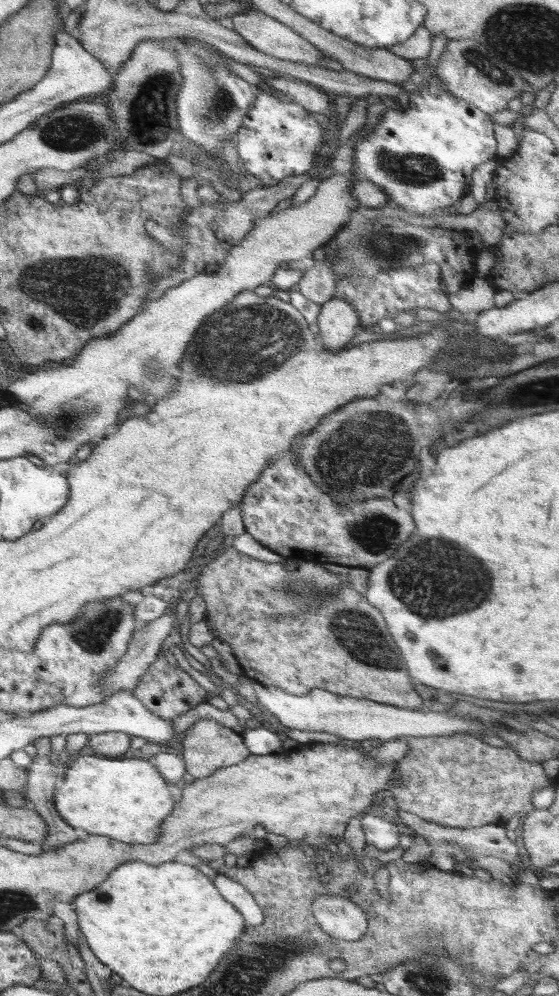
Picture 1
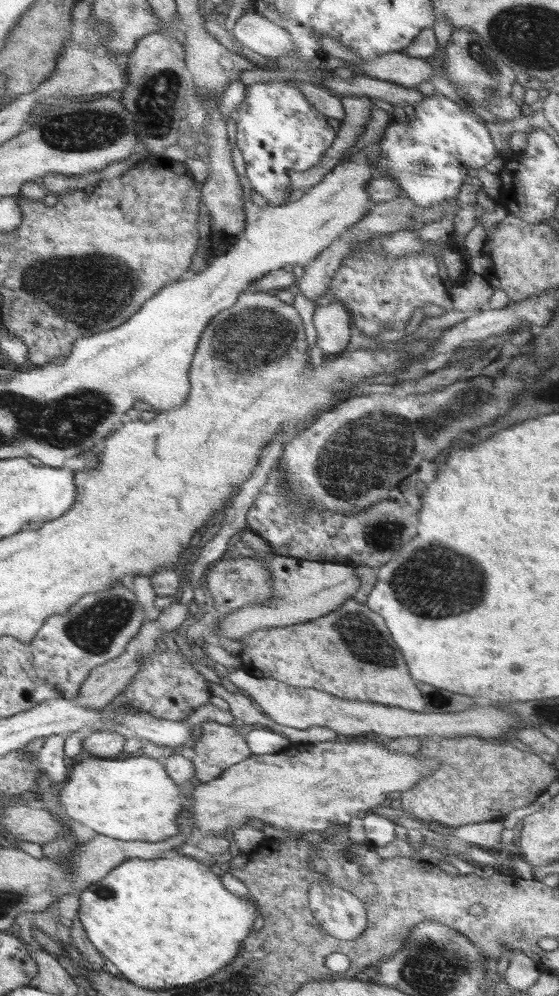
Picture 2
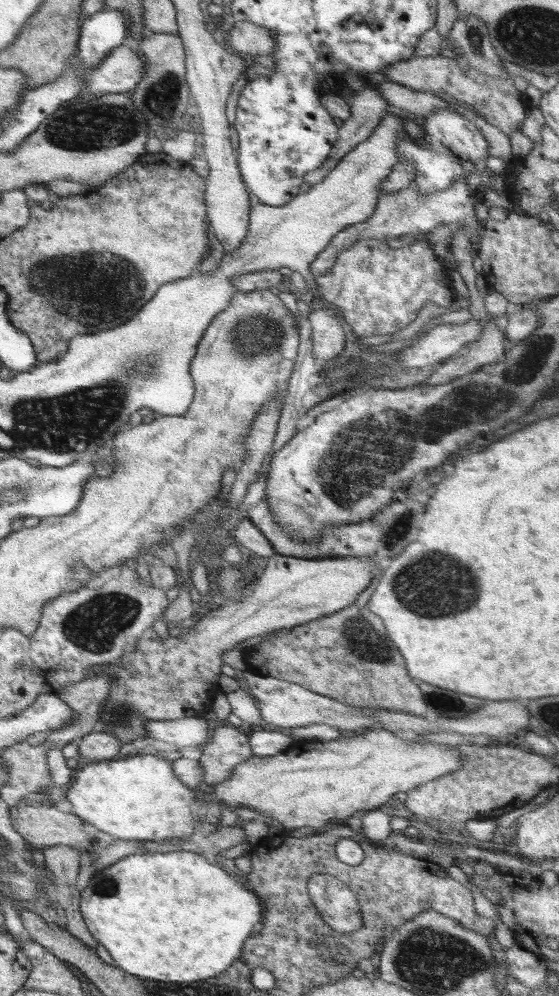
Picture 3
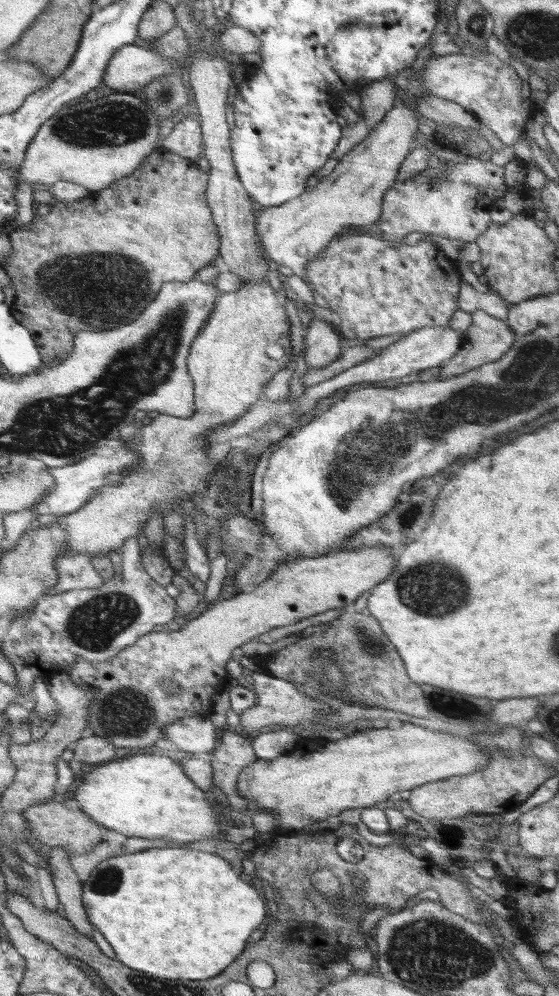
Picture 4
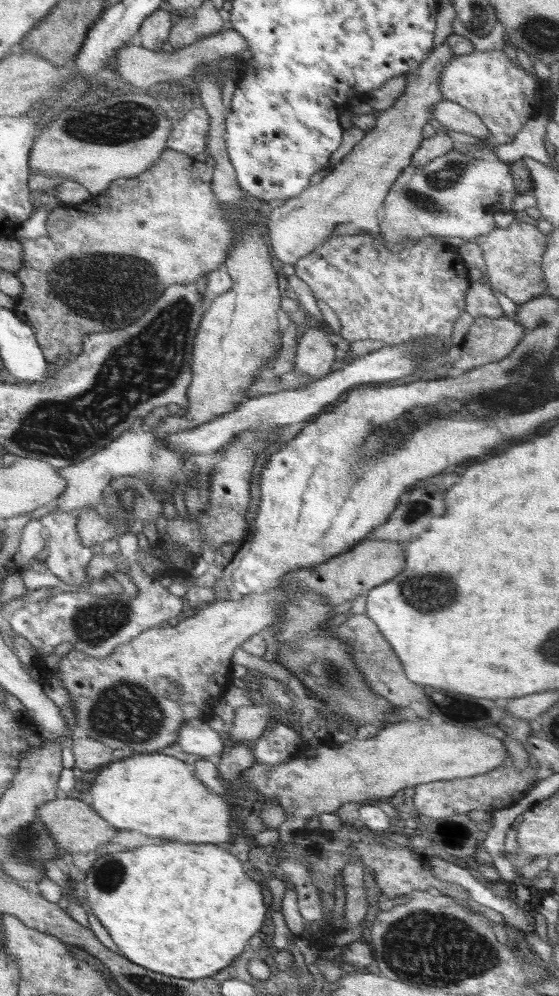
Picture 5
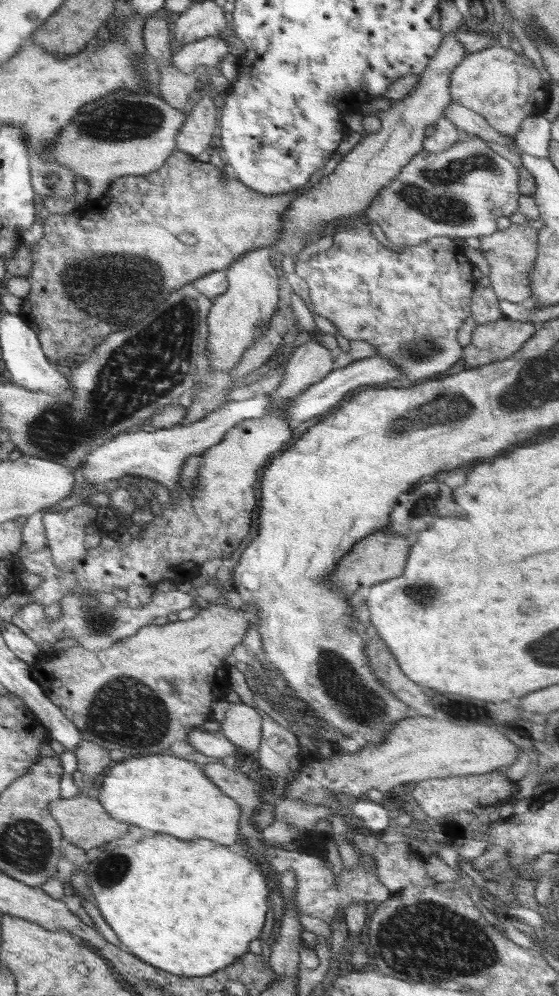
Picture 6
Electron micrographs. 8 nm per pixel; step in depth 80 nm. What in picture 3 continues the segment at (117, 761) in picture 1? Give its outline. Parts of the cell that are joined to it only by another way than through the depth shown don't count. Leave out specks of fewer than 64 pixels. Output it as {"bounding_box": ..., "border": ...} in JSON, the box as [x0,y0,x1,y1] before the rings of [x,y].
{"bounding_box":[66,754,200,842],"border":[[[144,754],[144,756],[125,756],[114,761],[94,761],[82,767],[74,775],[72,786],[66,792],[66,800],[72,804],[72,814],[81,817],[88,824],[92,824],[107,832],[110,836],[127,841],[164,842],[190,836],[200,824],[200,820],[192,818],[190,804],[196,802],[194,792],[190,786],[182,784],[173,773],[171,763],[162,757]]]}

